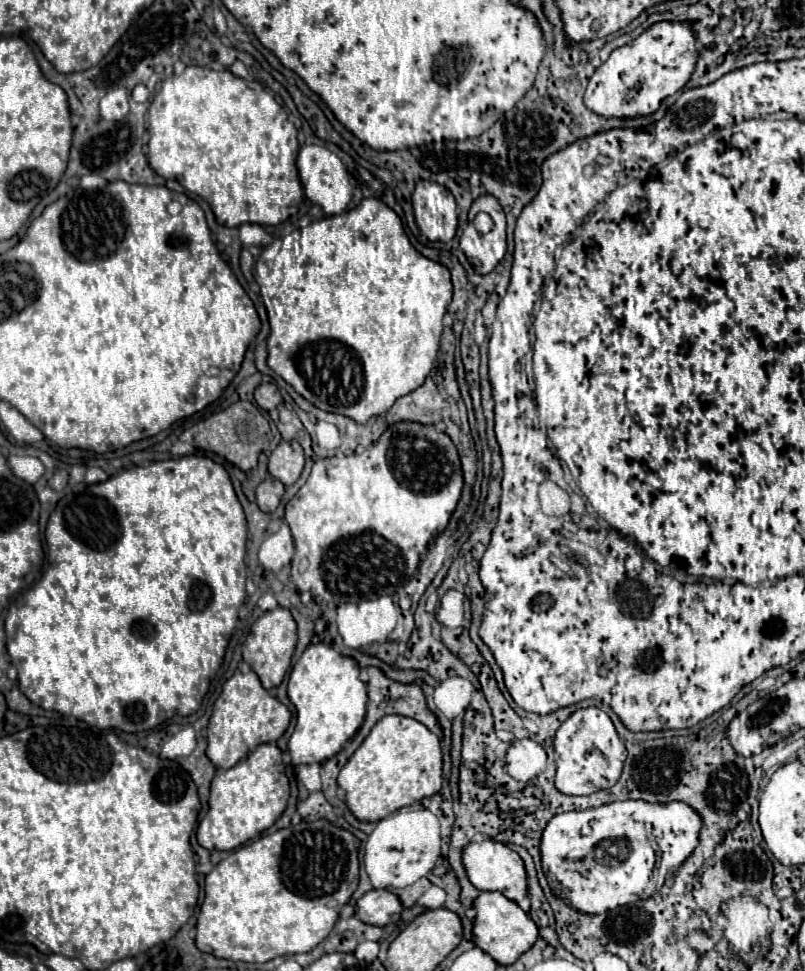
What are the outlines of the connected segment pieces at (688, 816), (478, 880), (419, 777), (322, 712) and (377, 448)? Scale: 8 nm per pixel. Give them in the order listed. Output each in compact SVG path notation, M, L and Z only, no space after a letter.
M614 801L584 811L554 815L542 835L542 869L552 891L590 915L648 899L662 889L668 871L678 869L698 847L702 817L682 801Z
M484 839L482 843L470 843L464 849L462 855L464 867L468 871L468 877L474 887L480 891L500 891L510 901L522 901L528 893L528 881L526 881L526 869L520 859L520 855L512 849L508 849L504 843L496 843L492 839Z
M386 715L354 751L338 775L338 785L346 791L346 805L360 821L380 821L400 807L408 807L440 791L442 785L442 747L440 739L420 721L404 715Z
M326 643L308 645L302 653L290 673L288 697L296 707L296 727L288 741L288 753L294 765L322 763L334 757L362 725L368 701L366 683L360 681L356 659L342 655Z
M414 421L388 425L380 439L364 449L362 455L318 459L308 481L286 503L284 521L292 529L296 547L292 583L298 591L310 591L318 603L328 601L334 605L394 595L418 569L420 553L426 551L428 541L446 529L462 495L462 485L460 457L452 439L434 425Z

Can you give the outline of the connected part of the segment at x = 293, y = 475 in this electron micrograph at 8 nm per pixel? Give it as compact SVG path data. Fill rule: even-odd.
M280 441L268 459L268 471L284 485L296 483L304 469L304 451L298 441Z

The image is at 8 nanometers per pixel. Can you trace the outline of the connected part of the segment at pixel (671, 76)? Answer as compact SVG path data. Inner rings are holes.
M658 21L642 31L642 35L638 35L630 45L614 49L590 77L584 95L586 107L606 117L636 117L654 113L660 107L660 101L680 91L694 71L698 49L692 25L692 21Z

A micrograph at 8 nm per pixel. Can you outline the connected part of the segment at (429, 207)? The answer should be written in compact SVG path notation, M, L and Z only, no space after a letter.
M418 181L412 193L412 207L420 231L430 241L450 241L456 235L456 201L446 187L434 181Z

